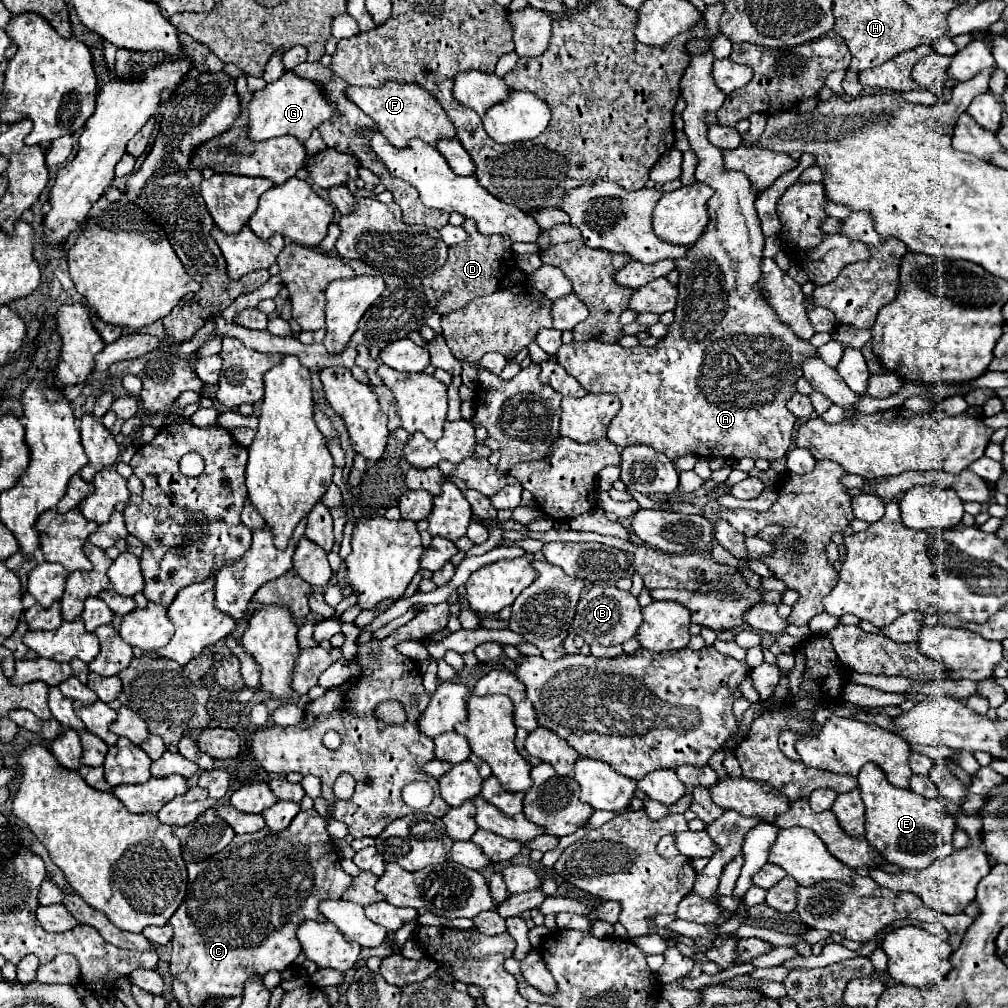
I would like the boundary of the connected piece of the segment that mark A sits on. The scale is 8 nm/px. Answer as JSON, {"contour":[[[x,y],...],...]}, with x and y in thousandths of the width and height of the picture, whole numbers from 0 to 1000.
{"contour":[[[683,48],[681,54],[685,56],[685,63],[675,79],[677,97],[681,99],[681,109],[677,113],[679,131],[687,149],[692,153],[690,179],[702,183],[708,188],[708,194],[702,198],[704,220],[698,232],[683,246],[683,252],[671,260],[675,270],[673,302],[669,308],[671,321],[663,325],[663,331],[651,345],[617,345],[615,341],[601,341],[595,337],[565,339],[556,343],[552,357],[583,390],[605,389],[615,395],[617,405],[603,423],[603,435],[615,444],[625,440],[641,440],[649,442],[653,448],[659,448],[665,456],[681,450],[696,454],[716,452],[726,456],[736,452],[746,456],[772,456],[780,452],[786,440],[786,427],[790,419],[790,415],[782,409],[780,399],[786,395],[788,381],[796,373],[798,355],[806,355],[812,349],[804,339],[792,335],[782,321],[774,319],[766,304],[760,302],[758,290],[754,288],[758,232],[748,206],[750,192],[746,190],[740,173],[718,169],[716,149],[706,145],[700,137],[700,115],[710,111],[720,97],[714,93],[706,77],[708,56],[704,50],[685,54]]]}

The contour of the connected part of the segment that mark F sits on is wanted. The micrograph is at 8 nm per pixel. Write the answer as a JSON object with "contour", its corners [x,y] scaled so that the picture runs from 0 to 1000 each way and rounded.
{"contour":[[[385,81],[379,87],[367,87],[367,85],[345,85],[343,95],[359,109],[363,111],[377,127],[381,137],[389,141],[393,147],[405,145],[409,137],[417,137],[425,143],[433,143],[438,137],[452,137],[452,127],[446,121],[444,113],[437,105],[429,93],[425,93],[421,87],[413,83],[395,83]]]}

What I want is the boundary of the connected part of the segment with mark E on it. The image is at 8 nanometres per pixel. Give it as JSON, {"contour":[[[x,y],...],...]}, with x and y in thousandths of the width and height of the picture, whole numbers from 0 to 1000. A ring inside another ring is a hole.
{"contour":[[[865,756],[855,760],[851,768],[851,782],[859,802],[857,831],[879,855],[891,857],[893,861],[917,863],[929,851],[937,851],[946,845],[944,827],[948,825],[948,815],[935,794],[923,794],[901,782],[885,780]]]}

